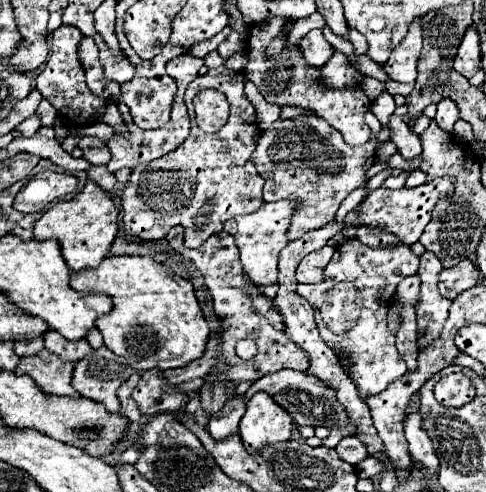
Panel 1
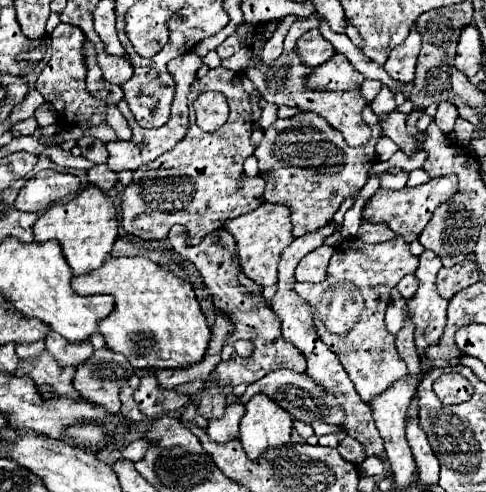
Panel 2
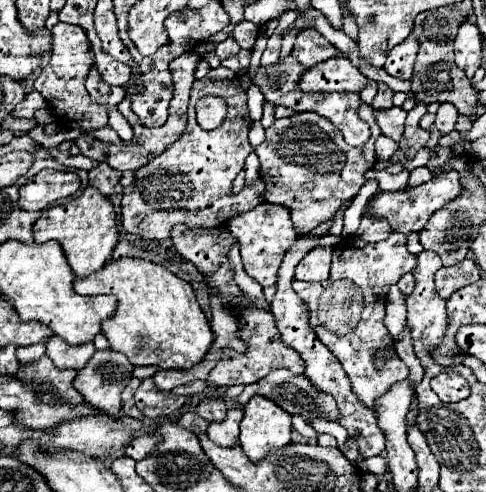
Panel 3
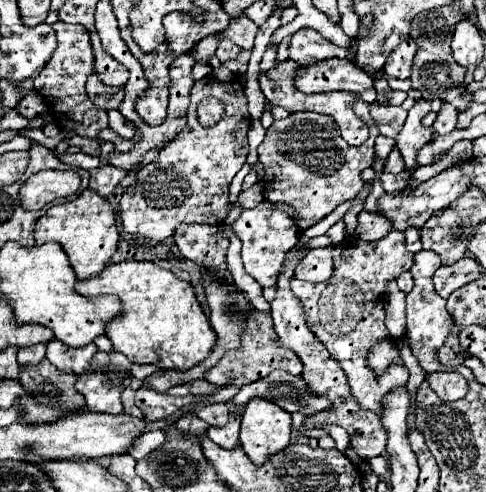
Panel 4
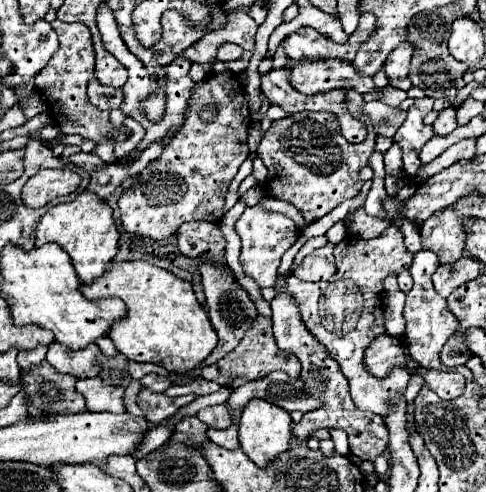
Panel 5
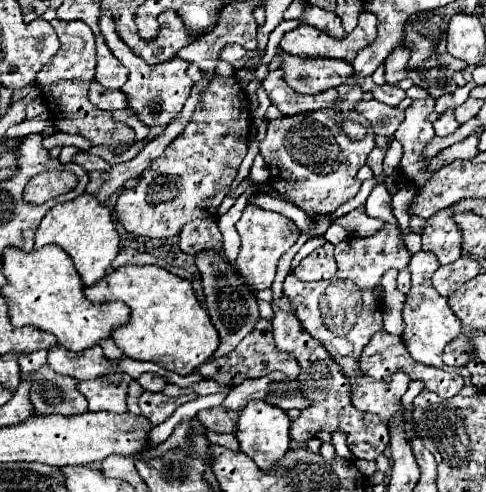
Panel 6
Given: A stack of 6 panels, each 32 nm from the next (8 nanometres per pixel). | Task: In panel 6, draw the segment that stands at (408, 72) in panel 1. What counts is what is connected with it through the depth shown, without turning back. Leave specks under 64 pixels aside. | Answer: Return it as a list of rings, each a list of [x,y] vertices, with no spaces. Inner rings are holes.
[[[404,44],[390,52],[388,60],[384,62],[386,84],[398,84],[400,80],[406,78],[406,72],[408,72],[408,60],[410,60],[410,48],[406,48]]]

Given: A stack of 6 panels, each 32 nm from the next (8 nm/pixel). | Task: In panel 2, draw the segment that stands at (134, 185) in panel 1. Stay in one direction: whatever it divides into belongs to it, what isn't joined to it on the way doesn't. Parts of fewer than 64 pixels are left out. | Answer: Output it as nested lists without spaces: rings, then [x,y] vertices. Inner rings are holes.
[[[222,66],[208,70],[206,76],[192,82],[188,92],[188,106],[188,136],[164,156],[136,168],[132,182],[122,194],[122,226],[128,234],[144,240],[162,240],[168,236],[168,230],[174,224],[184,224],[188,244],[200,244],[204,236],[220,230],[228,218],[252,212],[264,202],[264,179],[244,176],[244,160],[254,152],[254,144],[250,142],[254,120],[248,94],[242,88],[242,76]],[[208,90],[224,94],[230,106],[228,122],[212,134],[202,132],[196,126],[192,110],[196,96]]]

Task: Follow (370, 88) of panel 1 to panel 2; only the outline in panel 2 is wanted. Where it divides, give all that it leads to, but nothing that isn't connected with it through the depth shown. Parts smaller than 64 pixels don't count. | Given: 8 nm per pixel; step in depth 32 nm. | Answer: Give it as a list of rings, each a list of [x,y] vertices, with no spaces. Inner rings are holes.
[[[365,79],[362,87],[361,94],[368,103],[371,103],[376,95],[379,93],[382,83],[377,80]]]

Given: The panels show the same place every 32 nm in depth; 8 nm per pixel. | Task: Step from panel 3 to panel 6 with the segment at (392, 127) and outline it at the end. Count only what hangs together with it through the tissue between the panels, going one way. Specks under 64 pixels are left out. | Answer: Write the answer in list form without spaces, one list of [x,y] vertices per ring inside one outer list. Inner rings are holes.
[[[378,100],[360,102],[356,106],[356,112],[364,114],[370,120],[374,132],[380,136],[392,136],[396,132],[396,128],[400,126],[400,122],[404,120],[404,112],[400,108],[386,106]]]

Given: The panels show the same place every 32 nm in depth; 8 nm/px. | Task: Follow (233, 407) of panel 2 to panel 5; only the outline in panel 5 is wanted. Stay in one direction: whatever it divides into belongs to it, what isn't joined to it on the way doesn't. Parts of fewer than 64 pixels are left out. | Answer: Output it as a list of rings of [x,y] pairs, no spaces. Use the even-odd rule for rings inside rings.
[[[232,420],[232,424],[226,428],[226,430],[214,430],[214,428],[208,428],[208,438],[222,446],[222,448],[228,448],[228,450],[236,450],[239,448],[238,440],[239,421]]]

